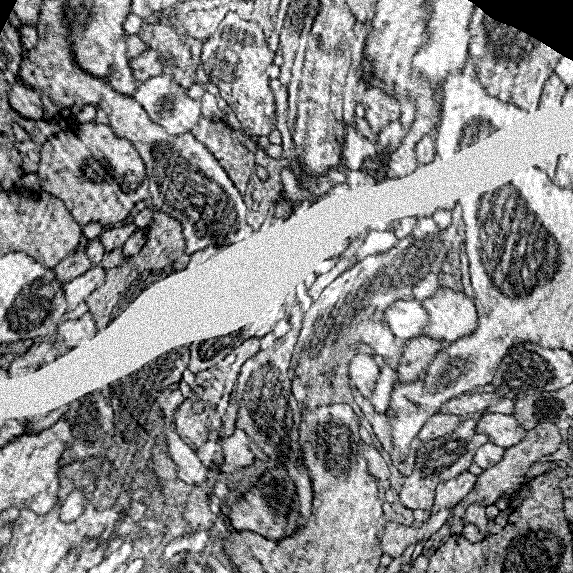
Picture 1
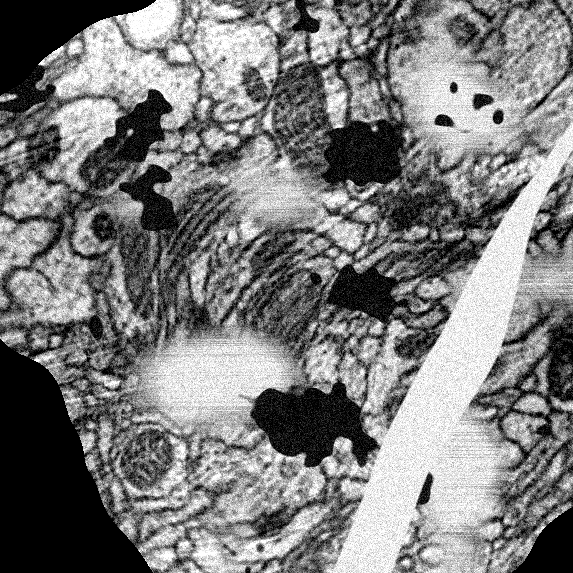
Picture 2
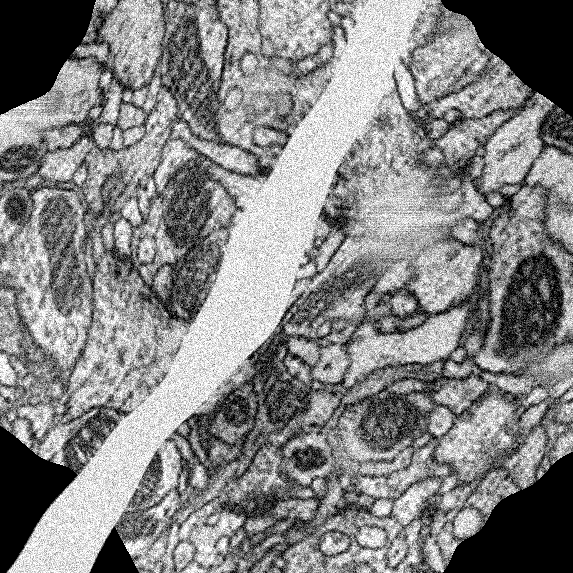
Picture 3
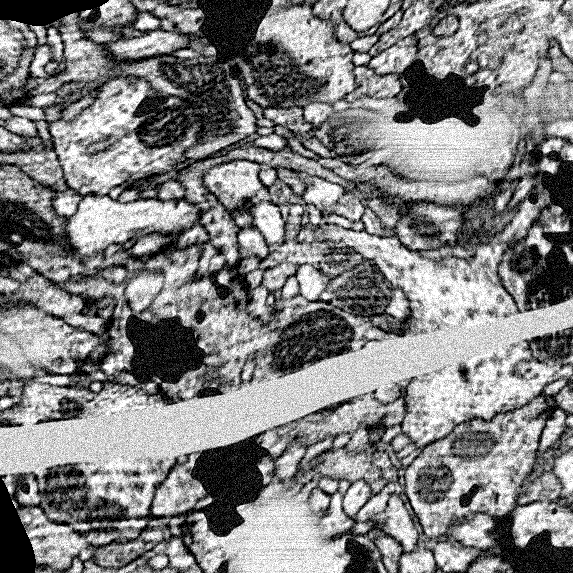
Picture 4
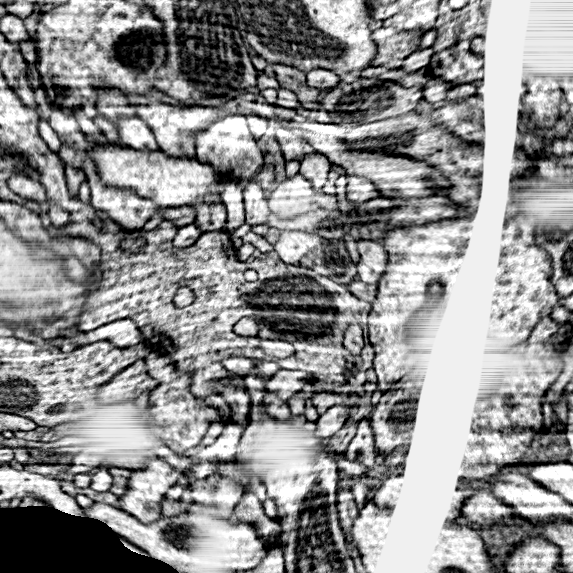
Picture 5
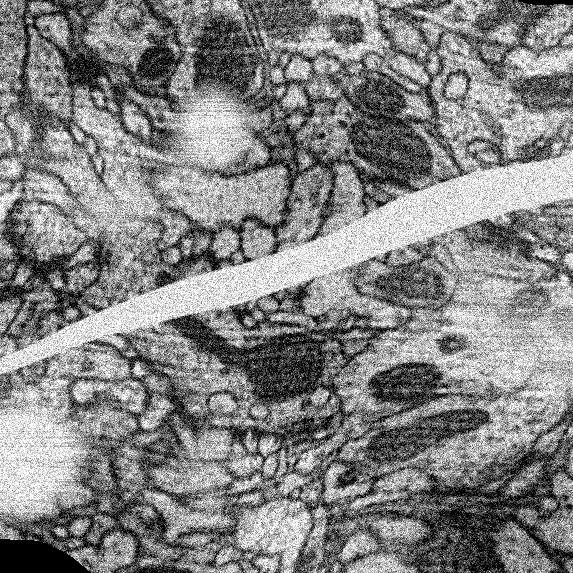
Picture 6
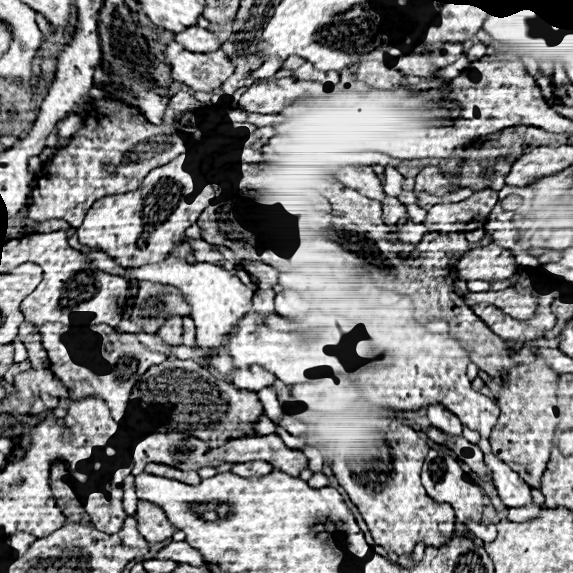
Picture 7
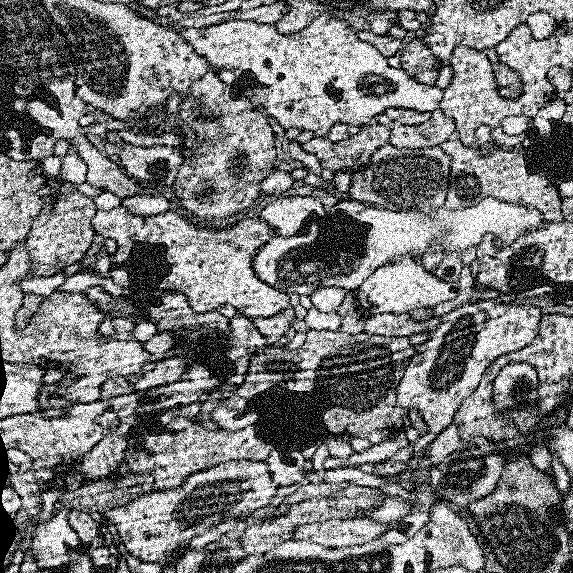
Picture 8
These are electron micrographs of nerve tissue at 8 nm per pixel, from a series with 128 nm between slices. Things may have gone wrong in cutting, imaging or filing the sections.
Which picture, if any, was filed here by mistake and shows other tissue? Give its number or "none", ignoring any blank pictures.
none

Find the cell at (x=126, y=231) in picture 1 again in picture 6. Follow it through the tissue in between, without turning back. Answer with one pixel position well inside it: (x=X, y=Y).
(x=241, y=465)

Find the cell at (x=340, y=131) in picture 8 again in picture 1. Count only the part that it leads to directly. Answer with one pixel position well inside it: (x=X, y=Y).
(x=488, y=455)

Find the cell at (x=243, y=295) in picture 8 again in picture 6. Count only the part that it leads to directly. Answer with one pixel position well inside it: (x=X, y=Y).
(x=124, y=163)

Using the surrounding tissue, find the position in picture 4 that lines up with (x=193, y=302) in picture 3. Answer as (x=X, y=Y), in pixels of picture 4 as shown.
(x=378, y=285)

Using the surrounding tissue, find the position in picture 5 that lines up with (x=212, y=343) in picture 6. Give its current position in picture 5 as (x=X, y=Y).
(x=211, y=288)

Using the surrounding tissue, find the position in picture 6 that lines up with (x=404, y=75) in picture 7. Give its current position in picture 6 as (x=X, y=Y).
(x=145, y=534)

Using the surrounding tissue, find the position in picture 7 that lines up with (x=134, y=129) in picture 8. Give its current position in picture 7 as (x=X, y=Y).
(x=455, y=515)

